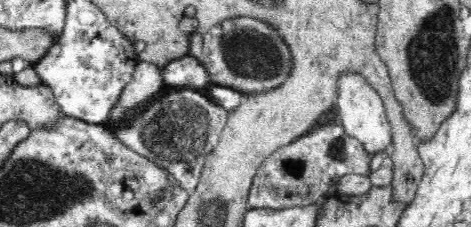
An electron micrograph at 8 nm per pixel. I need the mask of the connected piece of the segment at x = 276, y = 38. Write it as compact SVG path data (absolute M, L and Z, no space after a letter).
M251 16L221 20L203 35L202 63L215 84L242 91L269 91L280 86L292 72L292 51L267 21Z

